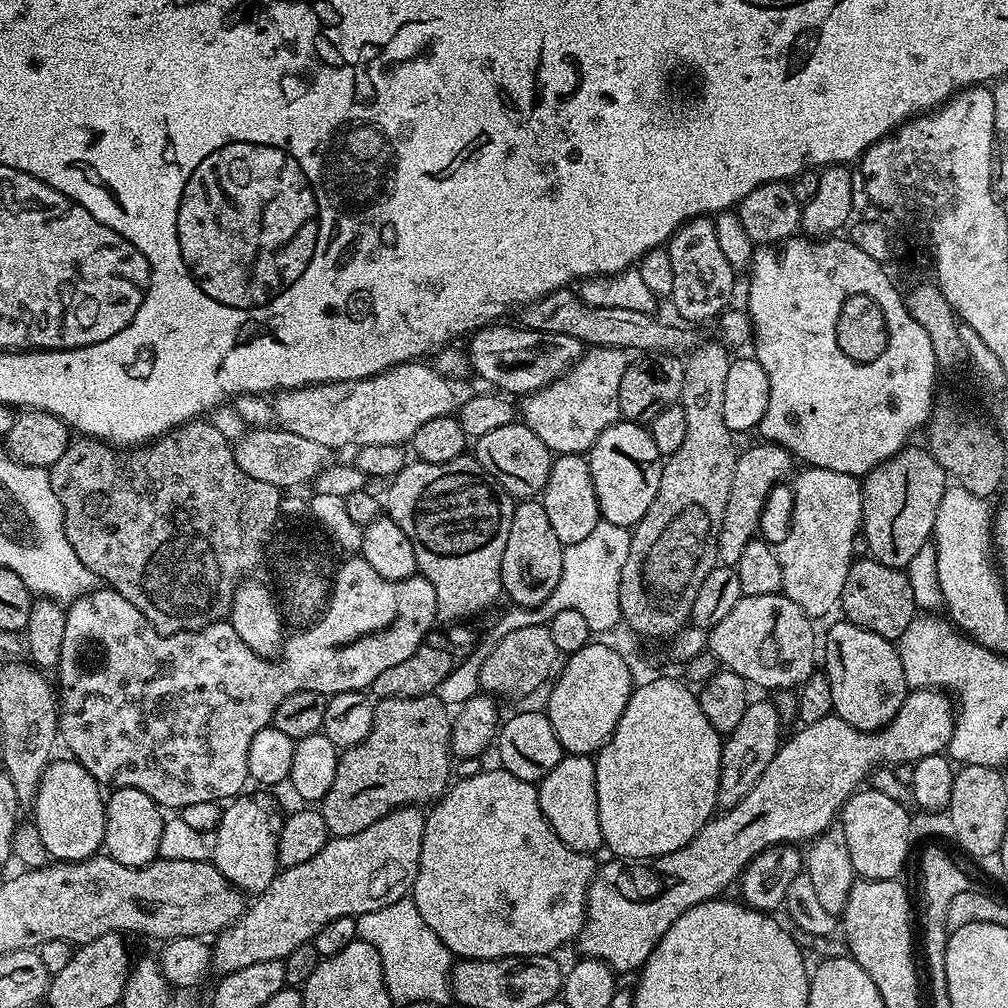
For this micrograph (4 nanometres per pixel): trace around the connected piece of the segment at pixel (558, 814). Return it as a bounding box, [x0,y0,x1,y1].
[538,754,604,854]

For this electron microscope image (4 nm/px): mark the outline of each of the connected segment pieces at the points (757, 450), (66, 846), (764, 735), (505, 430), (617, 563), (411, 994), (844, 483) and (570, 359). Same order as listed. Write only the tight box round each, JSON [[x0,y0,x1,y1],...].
[[716,442,794,566],[30,758,106,861],[717,699,781,810],[474,422,554,501],[436,519,631,706],[356,898,454,1005],[776,466,862,618],[467,322,586,398]]

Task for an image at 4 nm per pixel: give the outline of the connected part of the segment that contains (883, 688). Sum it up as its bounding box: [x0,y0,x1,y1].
[822,618,910,732]

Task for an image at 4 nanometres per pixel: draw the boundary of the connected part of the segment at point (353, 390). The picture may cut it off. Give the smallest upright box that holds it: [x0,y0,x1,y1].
[274,362,458,450]

